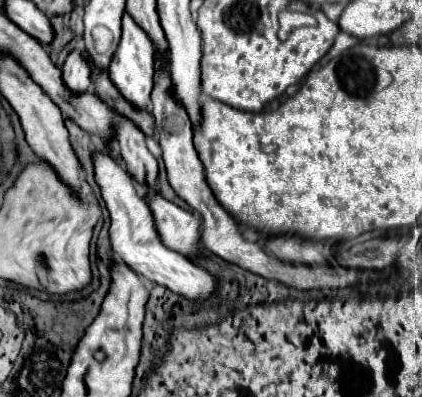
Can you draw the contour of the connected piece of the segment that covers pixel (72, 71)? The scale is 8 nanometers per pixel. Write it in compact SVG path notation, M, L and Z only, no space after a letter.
M75 49L67 57L61 71L63 71L63 83L73 95L85 93L89 89L91 81L87 81L87 65L83 65L83 61L79 61L79 49Z

